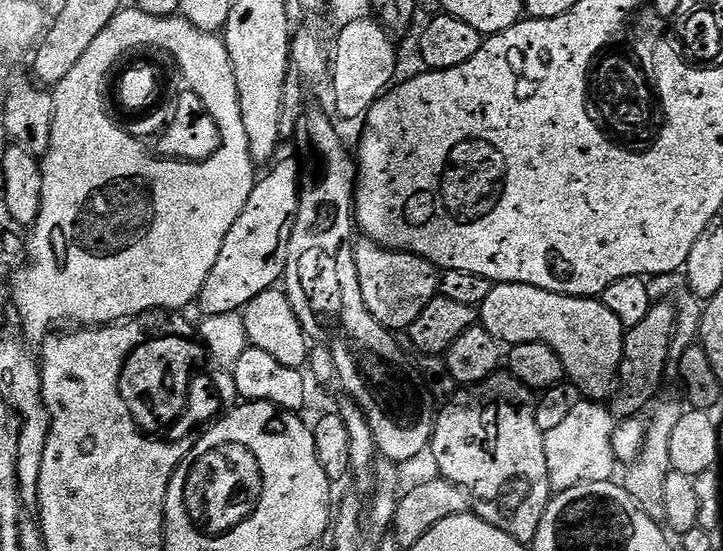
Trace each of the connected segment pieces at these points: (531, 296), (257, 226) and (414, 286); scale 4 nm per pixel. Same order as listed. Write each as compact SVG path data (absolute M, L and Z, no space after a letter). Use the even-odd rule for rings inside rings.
M496 284L478 306L478 320L498 342L513 344L548 344L558 359L569 381L580 389L587 399L603 401L617 387L620 363L624 353L625 327L599 299L587 296L559 296L557 292L535 288L529 284Z
M292 160L275 164L267 169L269 172L265 176L263 173L257 179L250 198L246 198L246 206L242 214L238 214L238 222L230 226L226 234L226 242L222 242L222 250L218 250L218 262L214 262L214 270L210 270L198 297L198 305L200 304L204 316L240 312L254 298L258 298L258 294L277 287L284 279L286 250L290 246L290 230L294 230L294 218L300 201L302 171L300 172L299 166Z
M360 238L355 241L354 251L358 266L358 282L362 286L362 298L383 328L400 334L409 328L426 310L426 306L438 294L438 268L431 260L412 252L401 252L373 240Z

